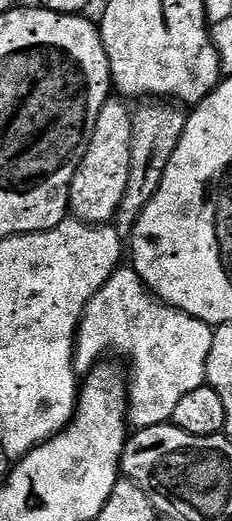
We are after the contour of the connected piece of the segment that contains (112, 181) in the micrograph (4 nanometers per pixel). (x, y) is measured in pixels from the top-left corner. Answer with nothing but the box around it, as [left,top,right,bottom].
[68,96,132,225]

